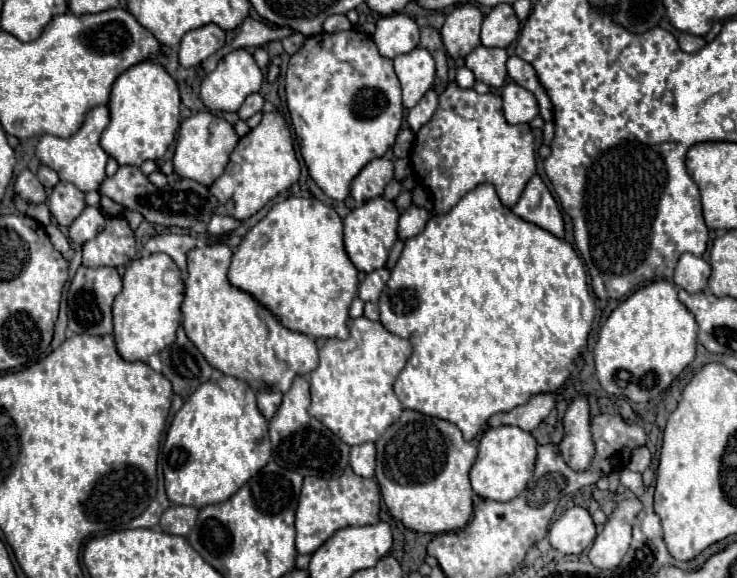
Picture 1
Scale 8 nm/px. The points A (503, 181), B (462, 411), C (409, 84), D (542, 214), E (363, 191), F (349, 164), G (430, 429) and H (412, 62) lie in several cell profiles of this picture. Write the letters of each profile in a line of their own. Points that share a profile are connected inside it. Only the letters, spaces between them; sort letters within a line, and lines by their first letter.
A
B
C H
D
E
F
G

